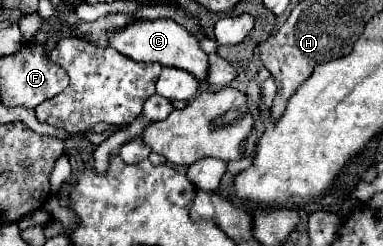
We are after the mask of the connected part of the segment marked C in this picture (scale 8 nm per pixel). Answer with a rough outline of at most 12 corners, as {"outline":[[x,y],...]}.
{"outline":[[171,19],[135,21],[109,45],[139,63],[209,73],[207,53]]}

